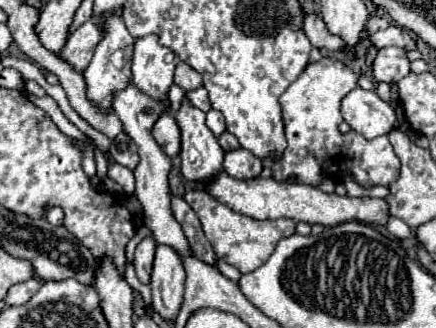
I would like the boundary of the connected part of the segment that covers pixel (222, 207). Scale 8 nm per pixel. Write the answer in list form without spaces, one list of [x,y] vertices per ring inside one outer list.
[[[189,189],[187,203],[197,213],[201,227],[203,227],[209,243],[213,245],[215,255],[219,259],[223,259],[225,263],[237,267],[241,273],[251,273],[257,267],[261,267],[269,259],[269,255],[275,249],[275,245],[279,243],[279,239],[295,233],[295,221],[291,221],[291,219],[257,221],[257,219],[245,217],[245,215],[233,211],[231,207],[227,207],[225,203],[217,201],[213,195],[205,193],[203,189]]]

